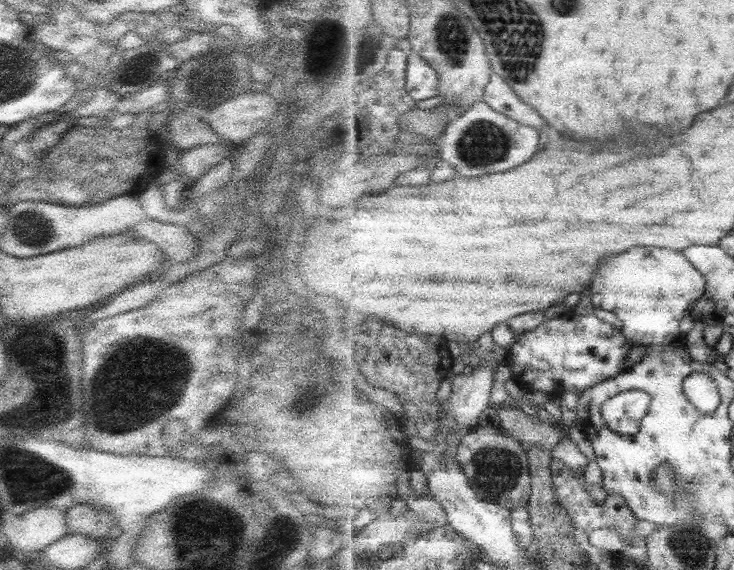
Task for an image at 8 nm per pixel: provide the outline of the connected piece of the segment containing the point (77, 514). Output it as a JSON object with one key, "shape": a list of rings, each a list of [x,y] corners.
{"shape":[[[79,504],[66,511],[68,534],[80,534],[88,538],[106,538],[114,526],[112,514],[98,510],[96,506]]]}

